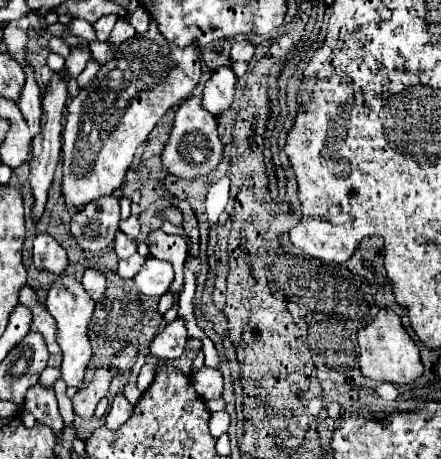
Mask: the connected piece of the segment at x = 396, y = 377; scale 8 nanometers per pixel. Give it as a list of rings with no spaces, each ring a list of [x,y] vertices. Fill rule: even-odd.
[[[389,306],[379,308],[377,316],[357,332],[359,342],[359,366],[363,364],[363,376],[377,382],[391,384],[411,384],[415,378],[423,374],[419,348],[401,324],[401,316],[397,316]]]

